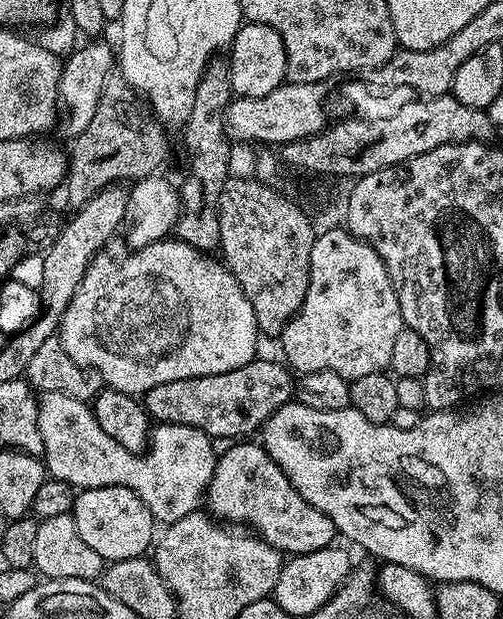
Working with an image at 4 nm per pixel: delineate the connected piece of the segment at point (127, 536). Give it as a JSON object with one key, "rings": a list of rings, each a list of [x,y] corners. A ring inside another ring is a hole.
{"rings":[[[102,486],[86,488],[75,493],[72,511],[74,526],[78,526],[78,534],[106,562],[138,558],[153,547],[154,521],[150,510],[138,498],[138,494],[122,486]]]}

